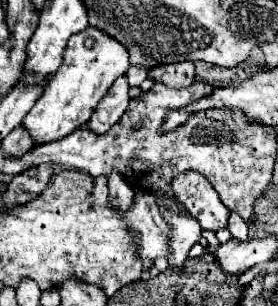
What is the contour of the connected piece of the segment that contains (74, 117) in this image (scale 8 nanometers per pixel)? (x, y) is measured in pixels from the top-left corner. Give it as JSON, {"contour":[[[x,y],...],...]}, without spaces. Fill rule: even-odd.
{"contour":[[[86,28],[84,32],[74,34],[68,40],[62,58],[64,60],[60,68],[48,78],[40,98],[22,120],[22,128],[30,134],[34,146],[62,140],[64,136],[82,128],[90,120],[96,104],[106,96],[114,80],[118,76],[124,76],[130,68],[128,50],[110,36],[104,36],[98,28]]]}

